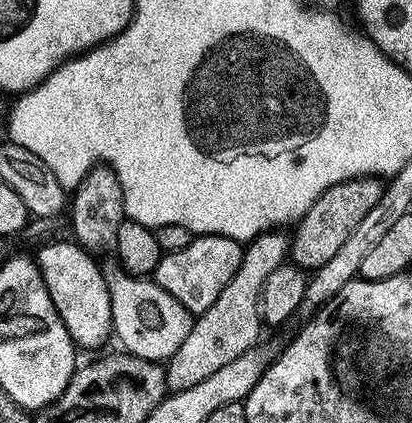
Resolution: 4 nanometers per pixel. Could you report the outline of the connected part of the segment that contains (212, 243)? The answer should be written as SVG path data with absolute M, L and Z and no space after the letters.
M219 233L193 236L192 241L182 251L174 251L161 256L156 267L154 280L170 293L182 306L193 315L205 313L222 295L222 287L234 279L234 271L238 271L238 263L244 254L241 242L222 237Z

